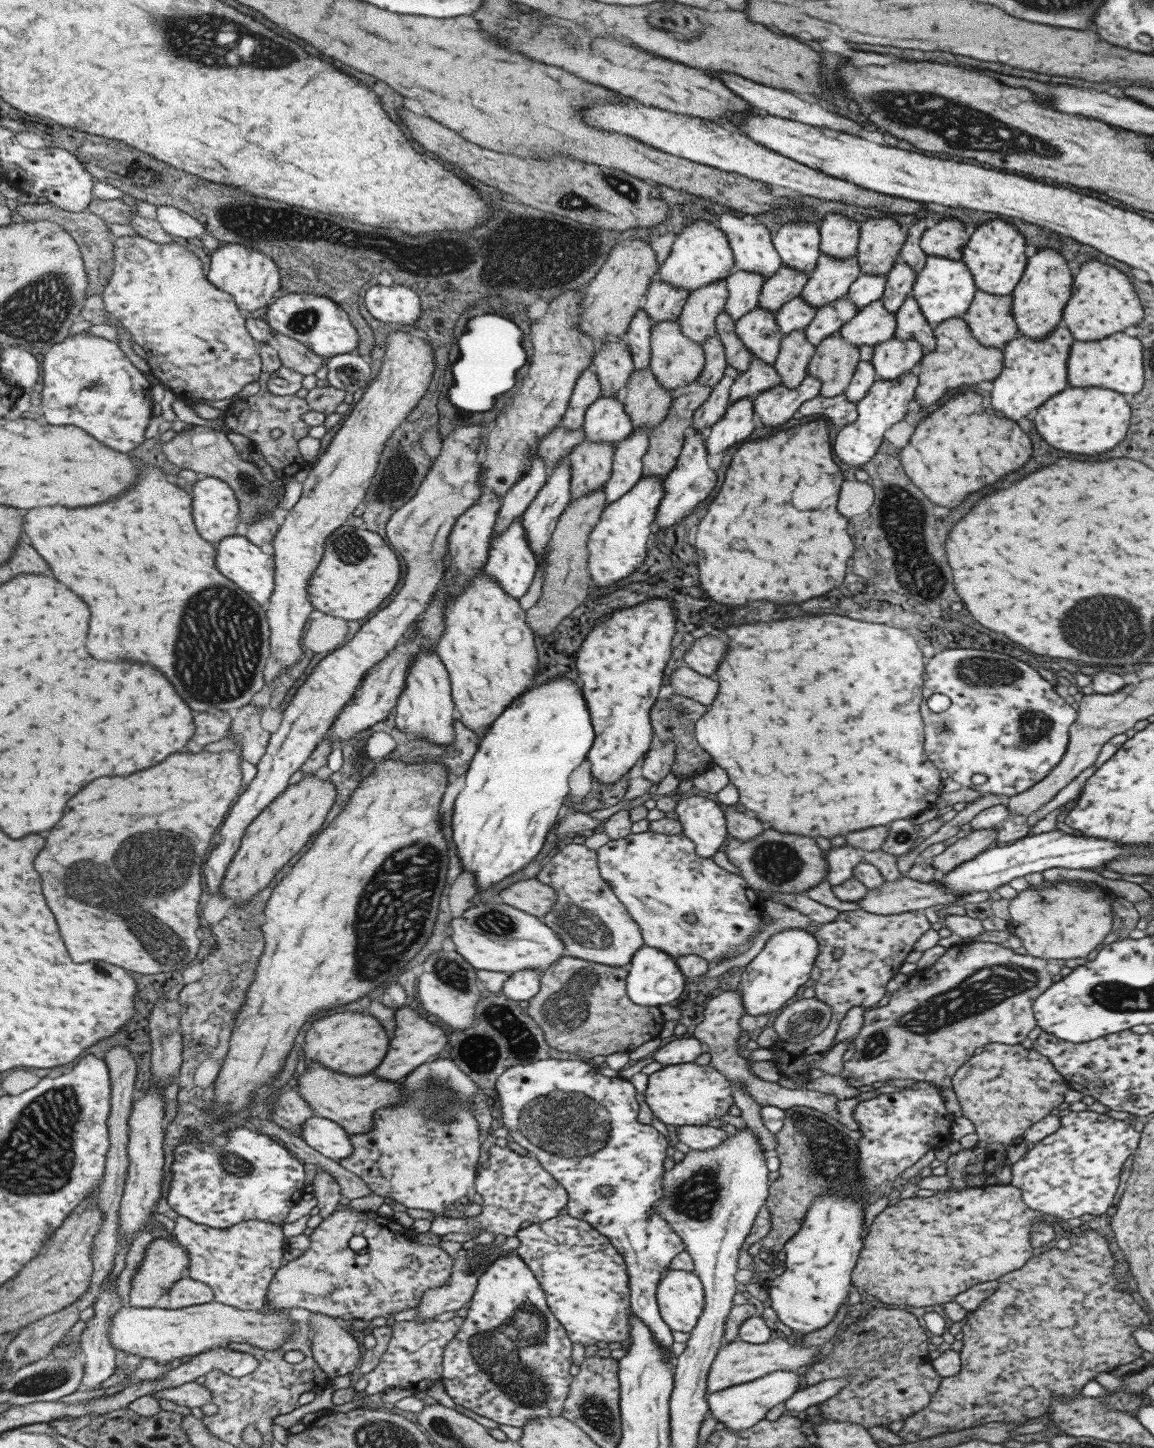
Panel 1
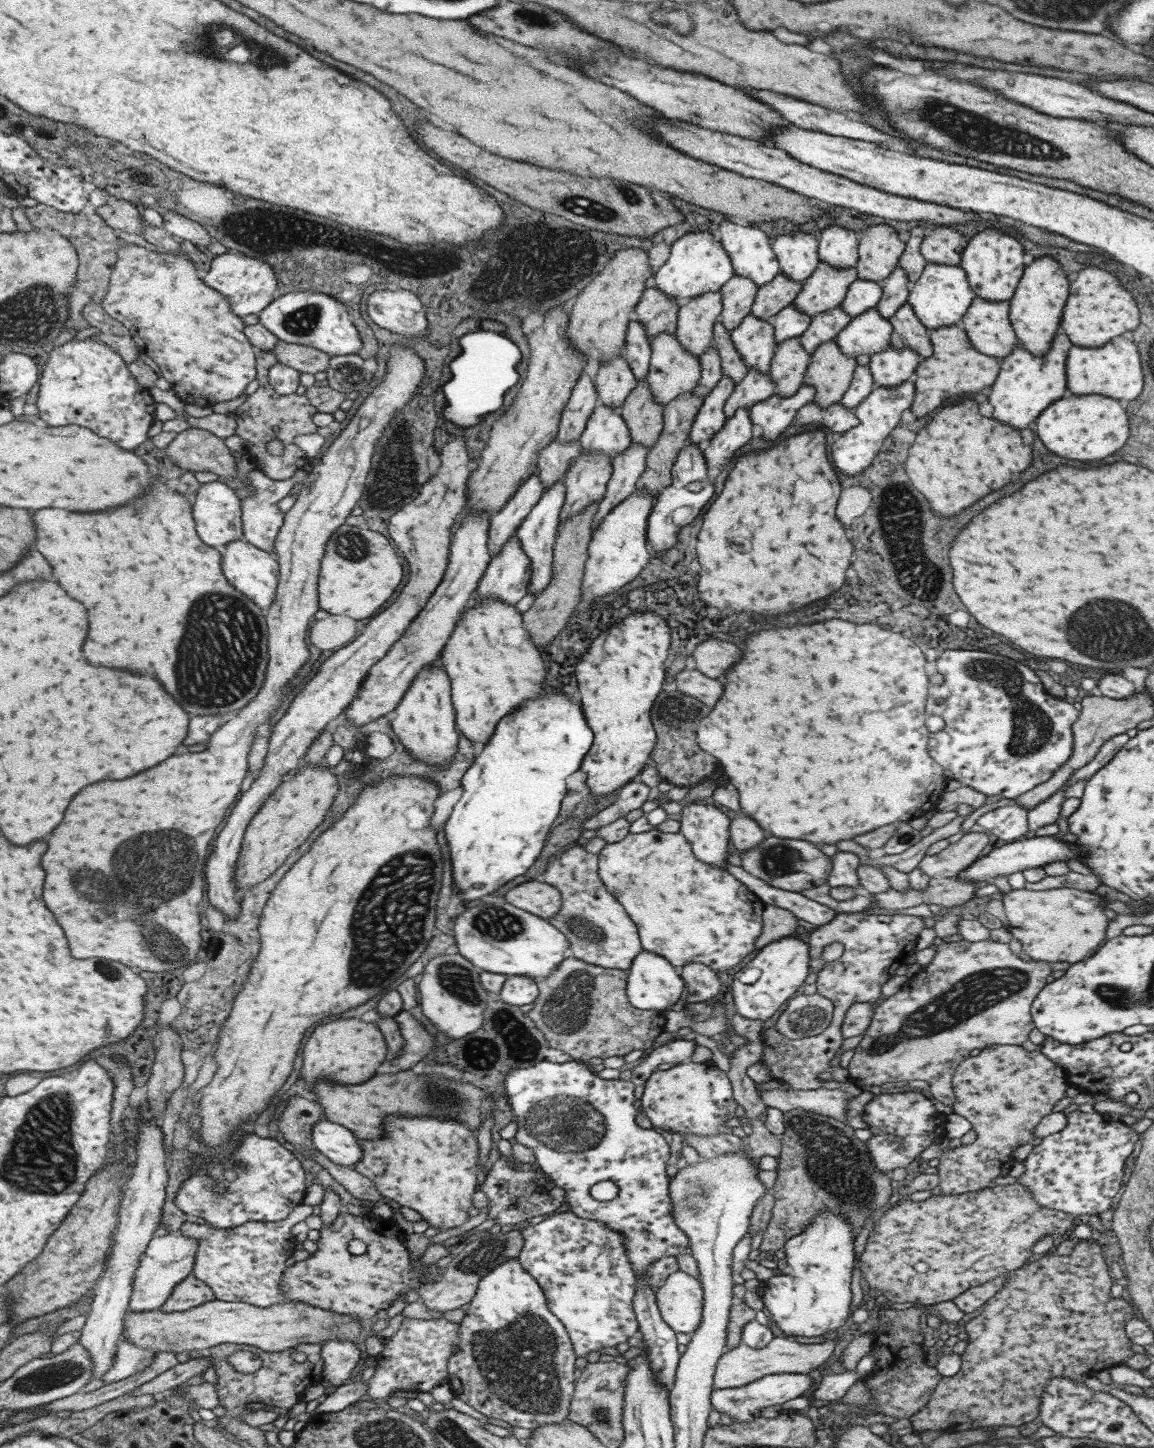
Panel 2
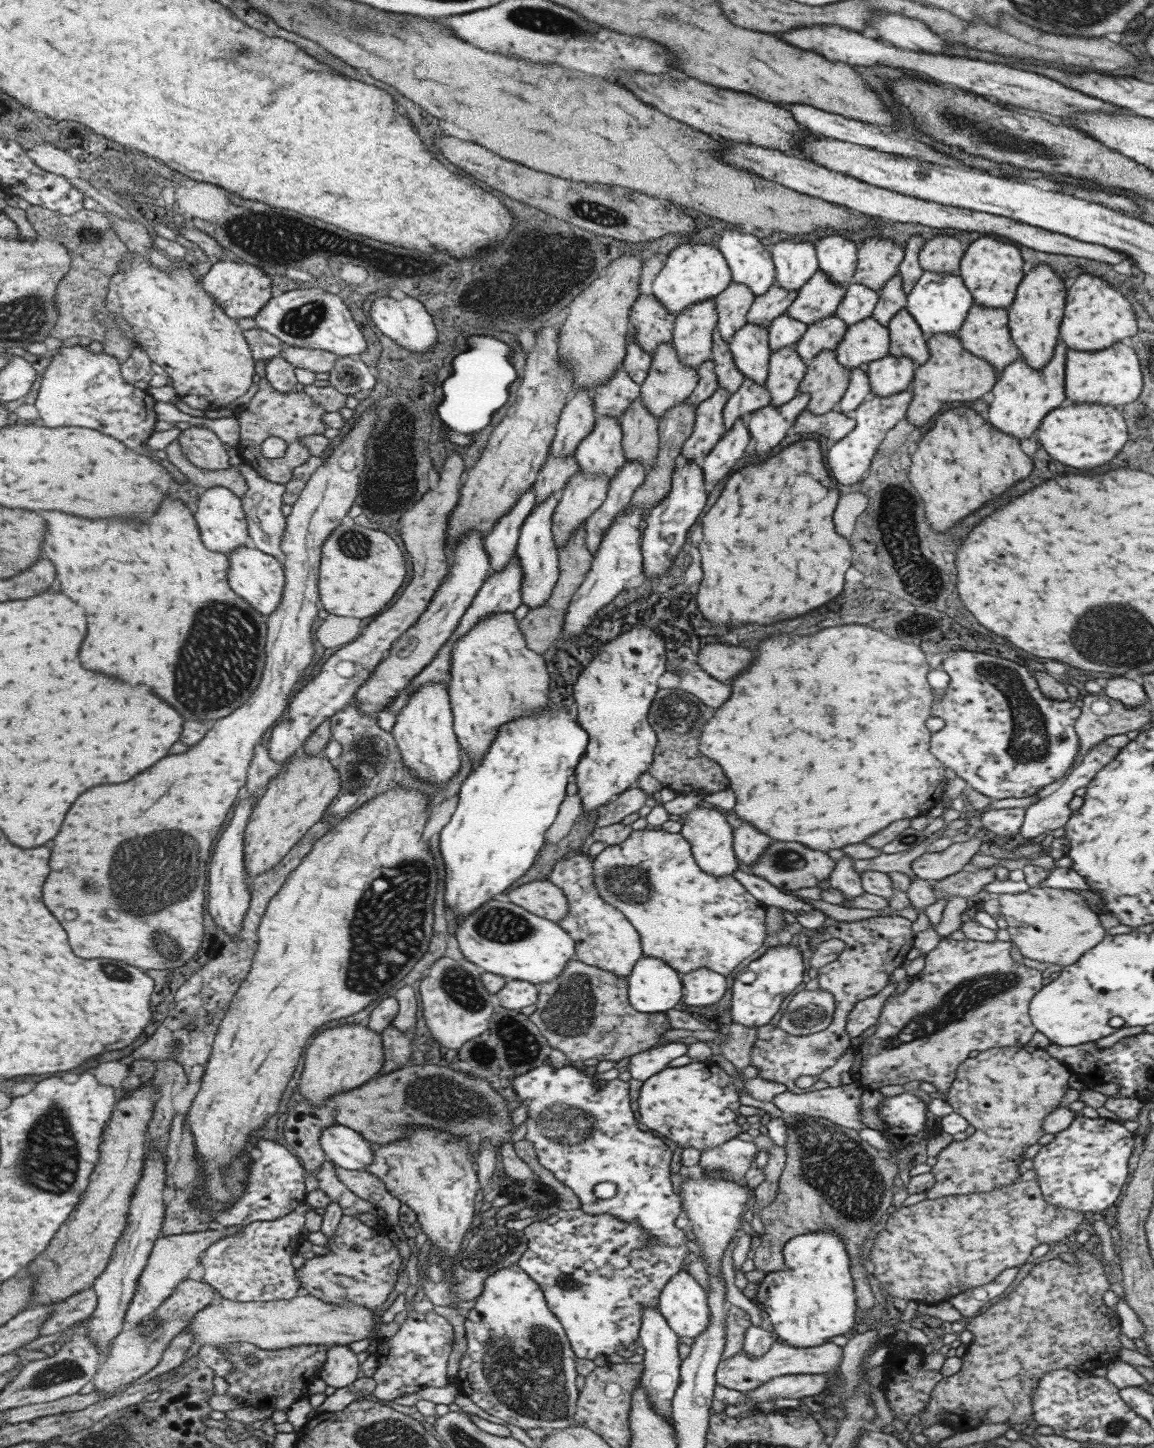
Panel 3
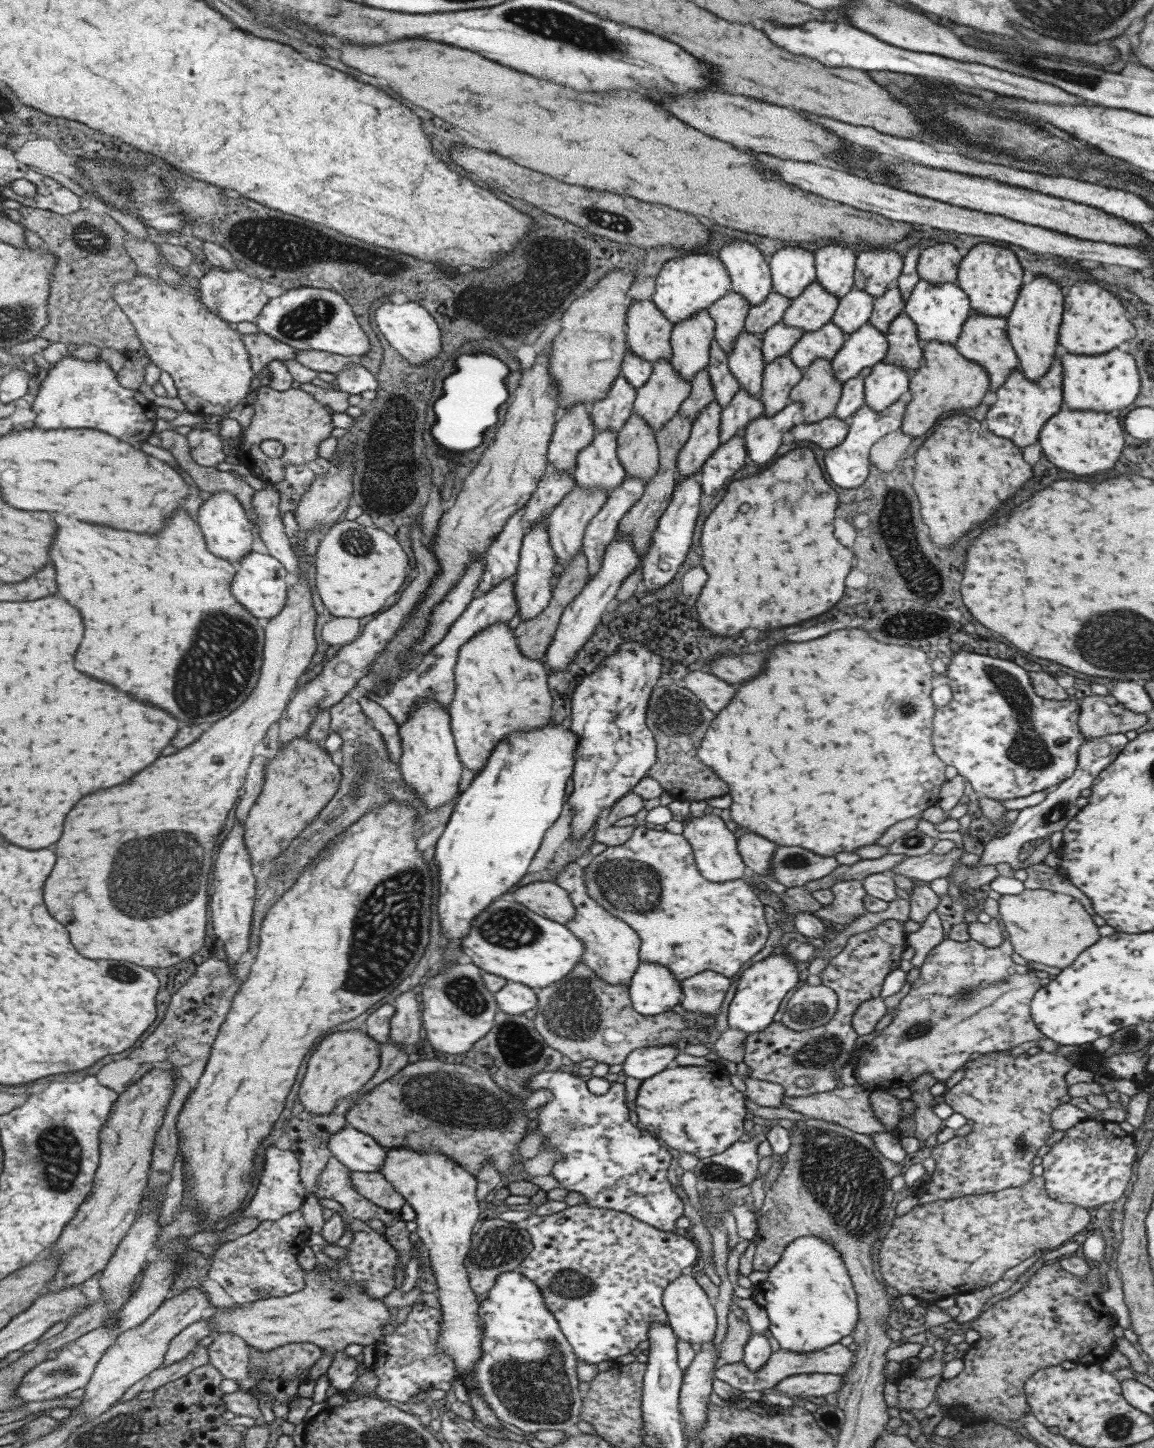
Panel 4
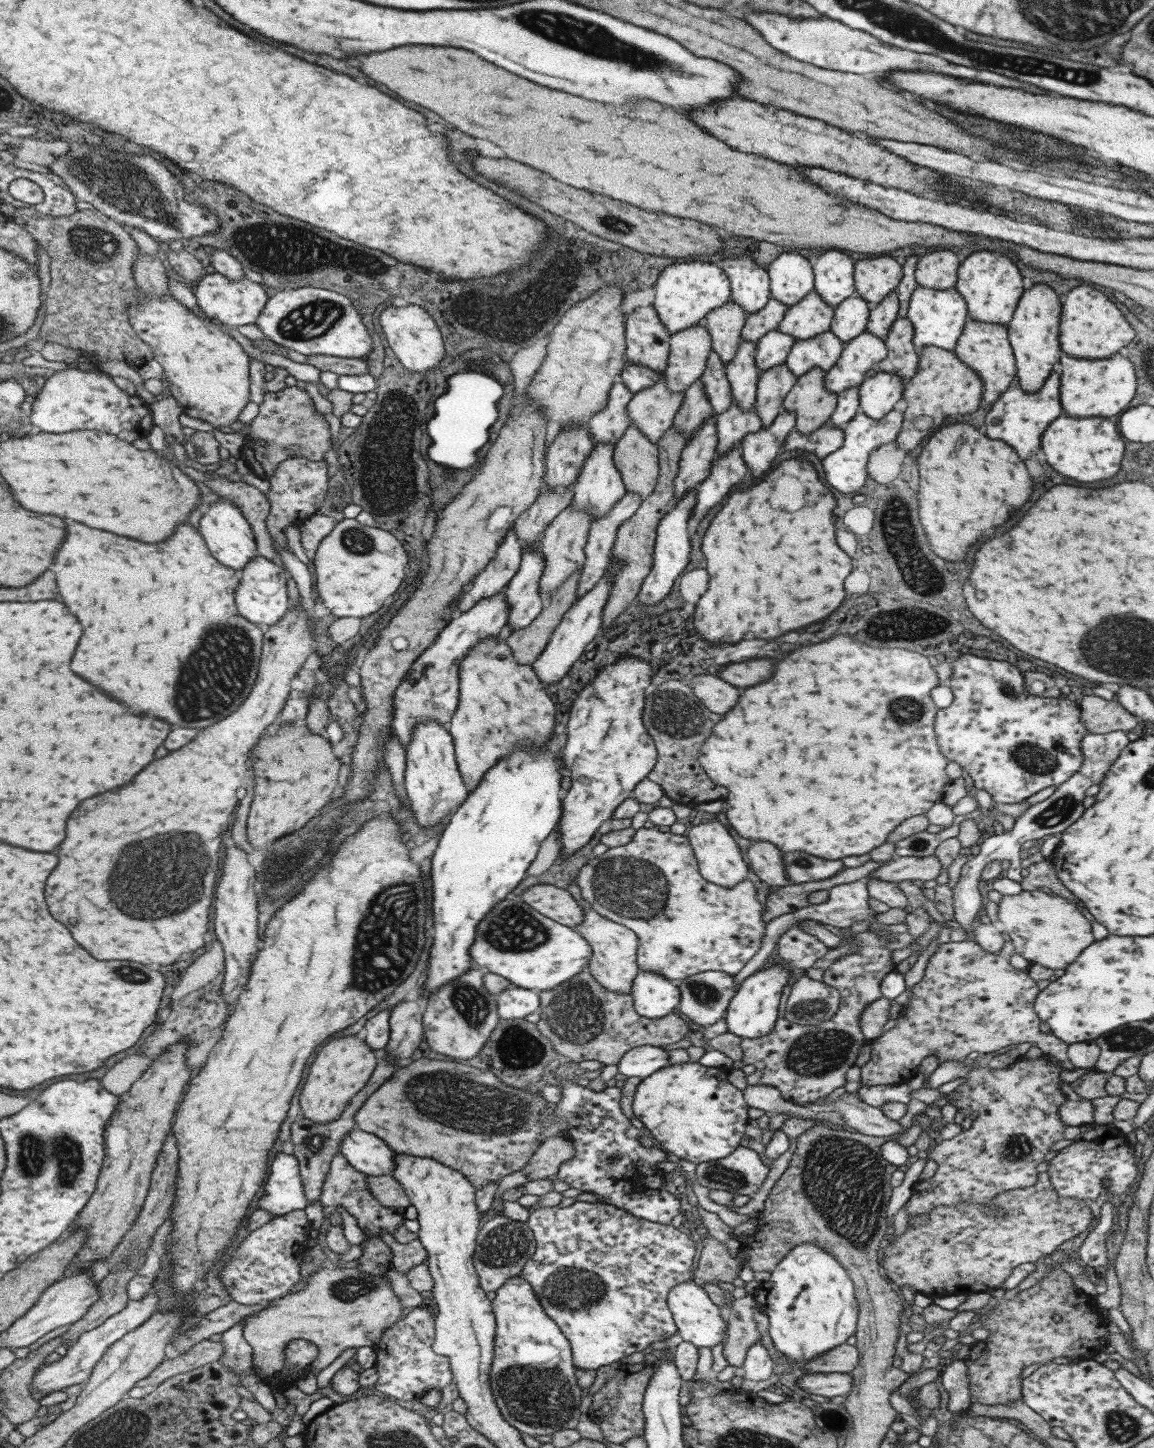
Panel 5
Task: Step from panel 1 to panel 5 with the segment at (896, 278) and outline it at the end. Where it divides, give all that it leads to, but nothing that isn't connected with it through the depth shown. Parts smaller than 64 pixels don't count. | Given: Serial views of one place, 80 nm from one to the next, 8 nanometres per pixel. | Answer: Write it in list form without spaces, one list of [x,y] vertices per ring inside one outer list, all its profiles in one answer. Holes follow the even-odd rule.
[[[895,292],[886,294],[882,301],[871,307],[869,310],[865,331],[877,336],[881,342],[887,338],[891,324],[897,319],[898,296]]]

